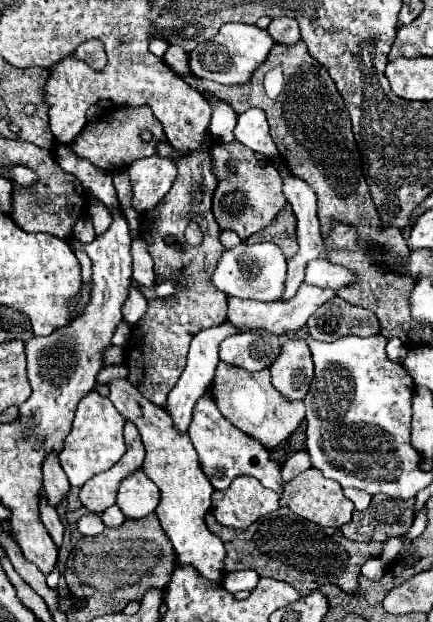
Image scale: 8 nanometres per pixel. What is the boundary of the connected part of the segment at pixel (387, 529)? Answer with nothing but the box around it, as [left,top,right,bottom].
[341,495,415,541]

